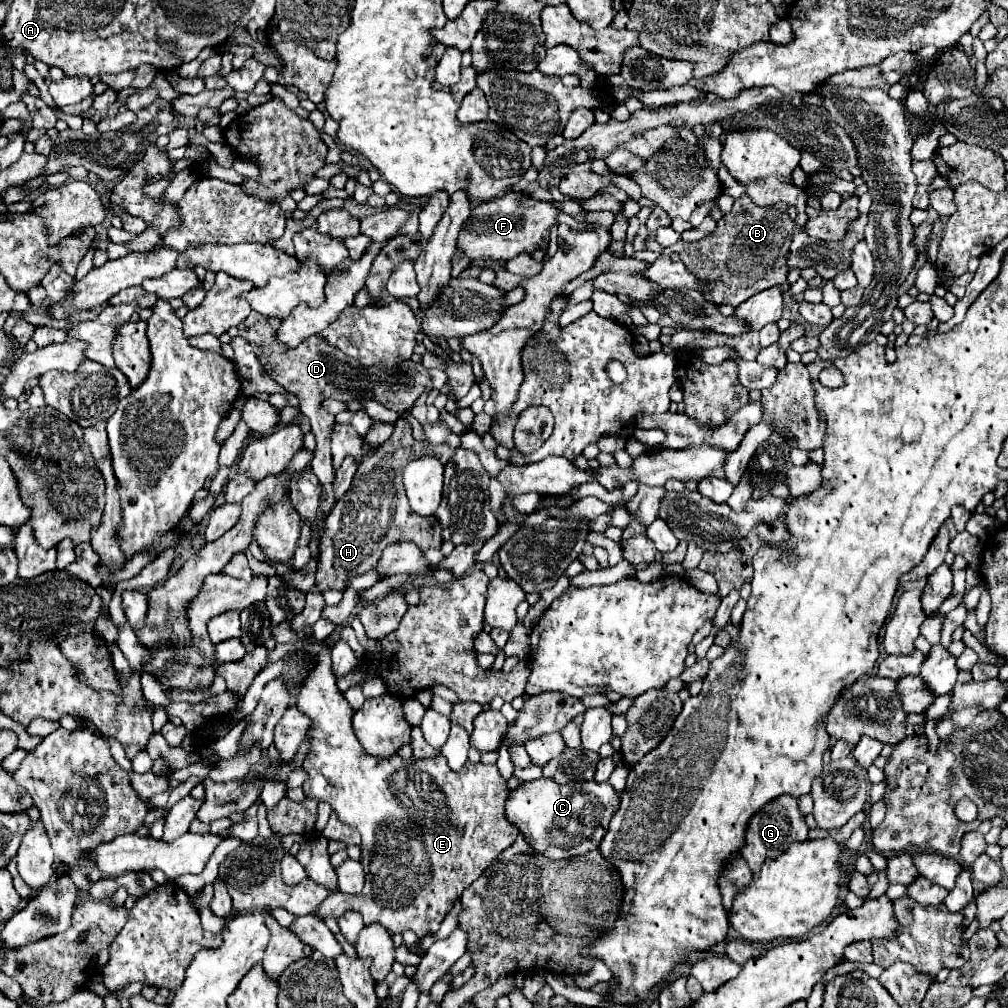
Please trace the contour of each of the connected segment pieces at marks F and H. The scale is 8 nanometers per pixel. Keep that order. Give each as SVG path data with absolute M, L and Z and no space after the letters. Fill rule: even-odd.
M507 191L503 197L479 203L471 209L469 221L461 227L457 245L465 251L469 259L493 257L493 259L513 259L519 253L533 253L537 249L549 247L549 231L557 225L557 215L561 213L551 201L537 201L523 195L521 191Z
M399 419L395 423L393 435L373 449L363 463L359 465L351 489L341 497L335 507L331 509L327 517L327 531L323 535L323 541L319 545L319 565L317 565L317 589L343 589L345 579L353 575L367 573L375 567L377 559L381 557L381 551L395 543L395 541L413 541L419 549L429 547L441 547L443 528L433 516L430 518L419 517L411 510L403 485L401 485L401 473L405 465L421 455L437 455L443 463L447 463L453 457L455 449L449 445L433 445L433 443L419 443L413 439L411 425L407 419Z

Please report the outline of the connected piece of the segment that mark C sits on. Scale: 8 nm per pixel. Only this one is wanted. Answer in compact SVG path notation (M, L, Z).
M549 779L527 781L511 791L505 815L519 827L527 843L551 859L585 855L599 847L607 833L613 811L619 809L619 793L609 783L581 781L579 785L559 785Z

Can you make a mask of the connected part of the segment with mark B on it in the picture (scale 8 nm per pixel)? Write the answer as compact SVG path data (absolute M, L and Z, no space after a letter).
M743 195L735 199L733 211L717 223L715 233L695 243L679 241L673 249L681 249L679 255L683 265L697 277L697 281L705 281L707 301L717 303L719 299L729 299L723 303L737 307L755 293L785 283L785 255L789 253L791 237L793 221L787 213L775 213L769 207L757 207L747 195Z

